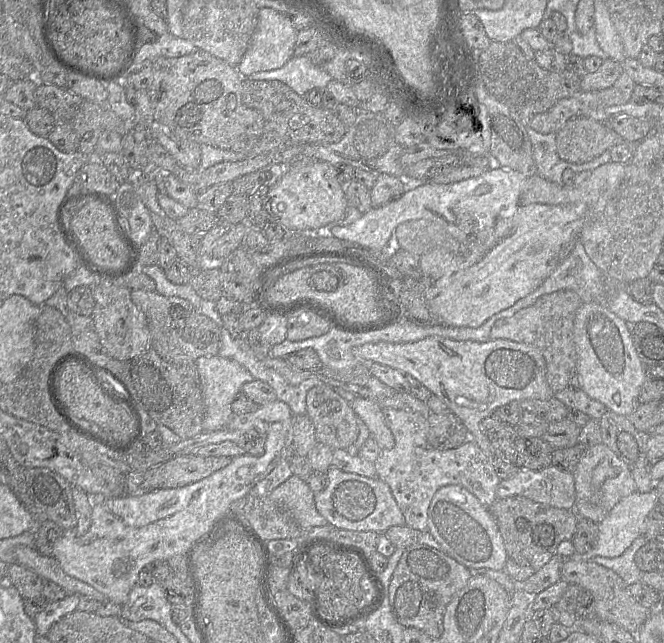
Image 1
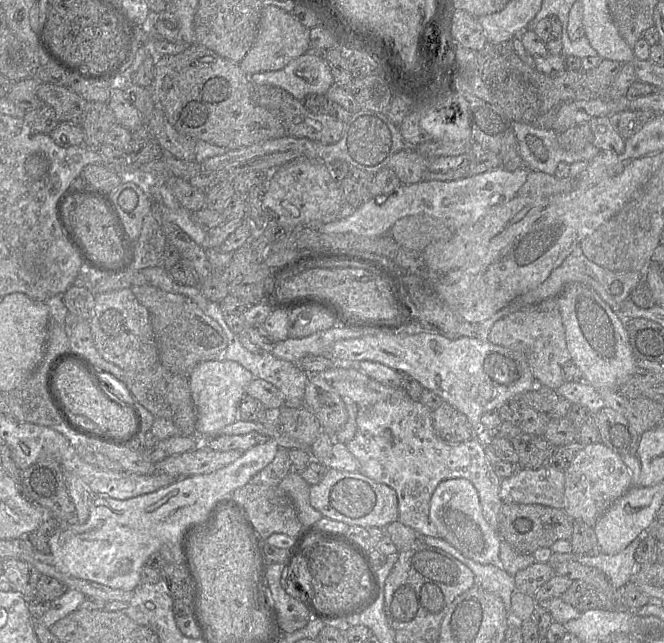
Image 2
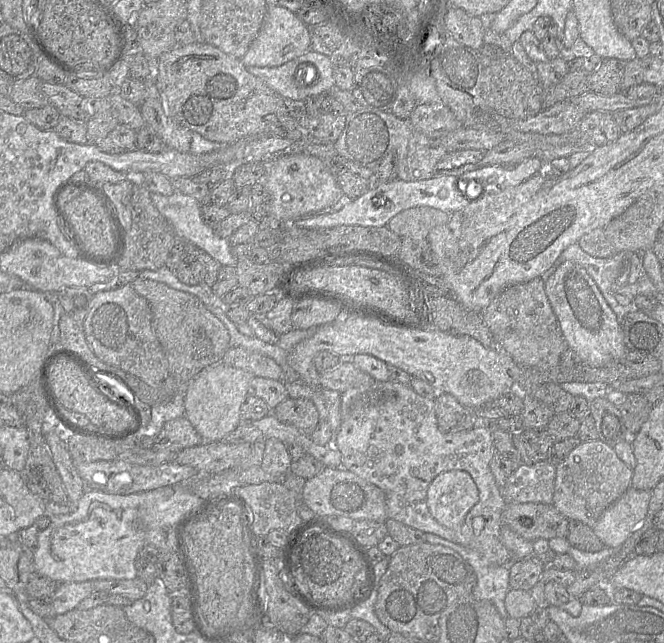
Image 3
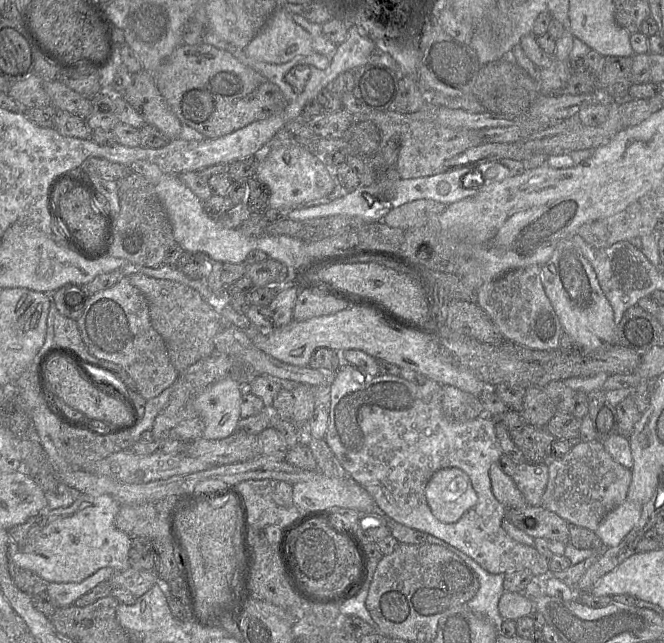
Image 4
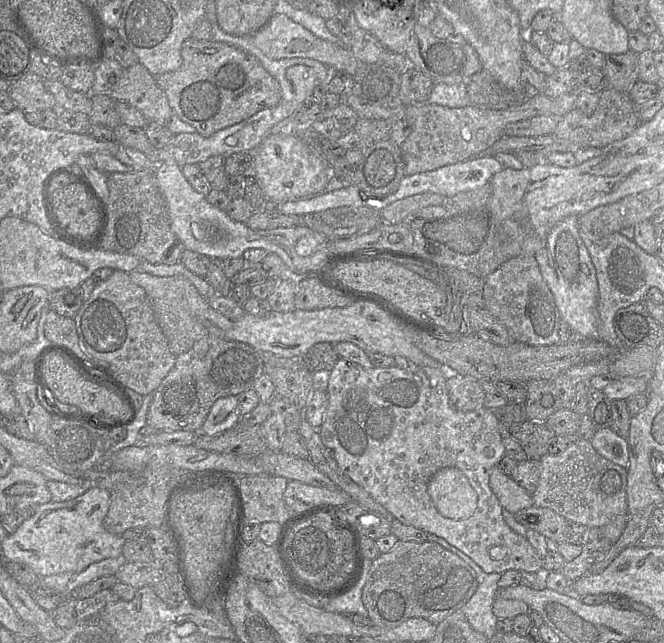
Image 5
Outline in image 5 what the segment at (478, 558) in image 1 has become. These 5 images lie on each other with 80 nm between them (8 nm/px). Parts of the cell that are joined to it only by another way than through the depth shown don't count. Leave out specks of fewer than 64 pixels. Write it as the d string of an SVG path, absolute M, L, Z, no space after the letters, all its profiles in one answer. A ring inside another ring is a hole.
M457 468L438 470L428 482L428 494L445 518L462 520L470 517L477 508L477 494Z

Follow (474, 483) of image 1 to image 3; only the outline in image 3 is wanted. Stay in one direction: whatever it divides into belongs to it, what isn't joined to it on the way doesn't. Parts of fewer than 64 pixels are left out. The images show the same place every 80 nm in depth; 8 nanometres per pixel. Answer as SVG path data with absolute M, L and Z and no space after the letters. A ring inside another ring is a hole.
M391 380L375 381L372 385L351 388L341 393L341 425L332 444L342 455L343 468L384 491L388 518L477 551L493 565L510 565L512 563L509 551L500 541L501 515L506 501L489 466L496 450L493 445L492 431L485 425L445 434L438 426L435 399L424 398L417 394L411 386ZM451 470L468 472L479 492L478 502L468 512L459 529L449 529L439 524L430 514L427 505L427 491L432 480L438 474Z

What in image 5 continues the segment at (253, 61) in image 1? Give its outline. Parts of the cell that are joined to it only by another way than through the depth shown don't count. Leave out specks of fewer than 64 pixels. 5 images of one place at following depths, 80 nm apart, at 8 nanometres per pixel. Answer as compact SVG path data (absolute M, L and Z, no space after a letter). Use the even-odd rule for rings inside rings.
M285 14L273 15L268 23L254 35L254 44L264 55L273 60L310 58L332 67L338 73L347 73L352 76L363 64L340 43L332 43L318 38Z

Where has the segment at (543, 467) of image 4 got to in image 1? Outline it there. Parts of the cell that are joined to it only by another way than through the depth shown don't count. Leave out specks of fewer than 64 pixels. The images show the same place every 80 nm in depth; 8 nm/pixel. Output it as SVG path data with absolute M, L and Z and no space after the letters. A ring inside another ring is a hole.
M552 465L541 470L519 469L512 477L502 479L496 490L497 499L512 496L522 496L559 509L574 510L576 491L573 473Z

